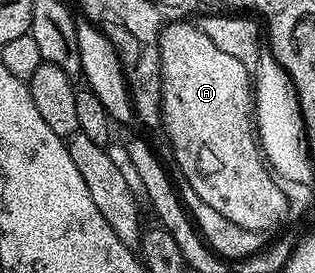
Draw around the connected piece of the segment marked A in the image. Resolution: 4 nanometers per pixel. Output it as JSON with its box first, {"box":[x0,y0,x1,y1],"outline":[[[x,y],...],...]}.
{"box":[159,20,289,232],"outline":[[[181,20],[185,22],[173,22],[164,27],[159,40],[159,52],[161,53],[161,117],[160,121],[165,122],[165,134],[169,137],[169,142],[173,145],[173,158],[177,161],[177,166],[181,169],[183,177],[189,181],[192,193],[199,200],[203,200],[203,204],[211,204],[211,208],[215,208],[215,212],[219,212],[223,216],[227,216],[227,220],[232,220],[234,224],[239,224],[239,228],[244,230],[256,230],[258,232],[269,232],[272,226],[277,226],[281,222],[281,217],[286,217],[289,202],[283,196],[283,192],[279,192],[279,184],[277,178],[271,173],[270,167],[267,165],[262,155],[260,145],[258,143],[258,135],[255,133],[255,105],[254,105],[254,83],[251,81],[251,71],[243,64],[239,64],[239,60],[235,60],[235,56],[231,56],[228,52],[223,52],[215,45],[211,36],[207,36],[204,29],[200,25],[192,26],[191,21]]]}

